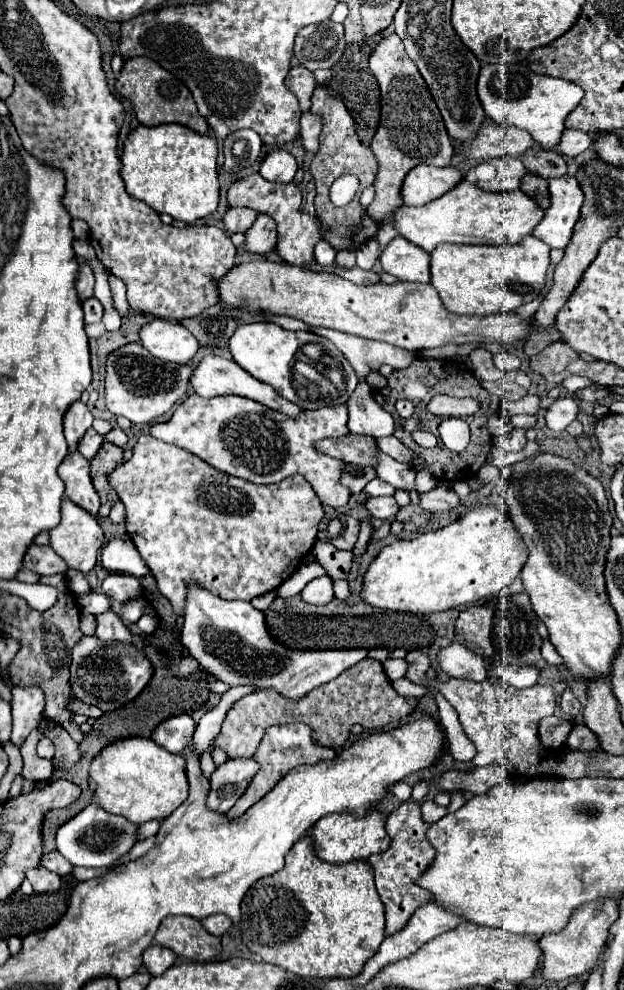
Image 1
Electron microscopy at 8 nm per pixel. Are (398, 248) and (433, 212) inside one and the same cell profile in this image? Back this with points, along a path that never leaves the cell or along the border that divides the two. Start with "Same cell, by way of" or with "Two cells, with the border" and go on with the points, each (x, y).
Two cells, with the border (399, 236), (405, 237), (410, 243), (418, 245), (418, 247), (421, 247), (429, 254)

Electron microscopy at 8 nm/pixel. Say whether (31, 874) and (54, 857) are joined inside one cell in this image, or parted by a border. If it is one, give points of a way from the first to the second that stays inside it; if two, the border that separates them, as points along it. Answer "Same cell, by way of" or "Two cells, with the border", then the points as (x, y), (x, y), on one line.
Two cells, with the border (41, 866), (45, 867), (46, 869), (49, 869), (50, 871), (58, 873), (58, 875), (61, 875), (63, 878)

